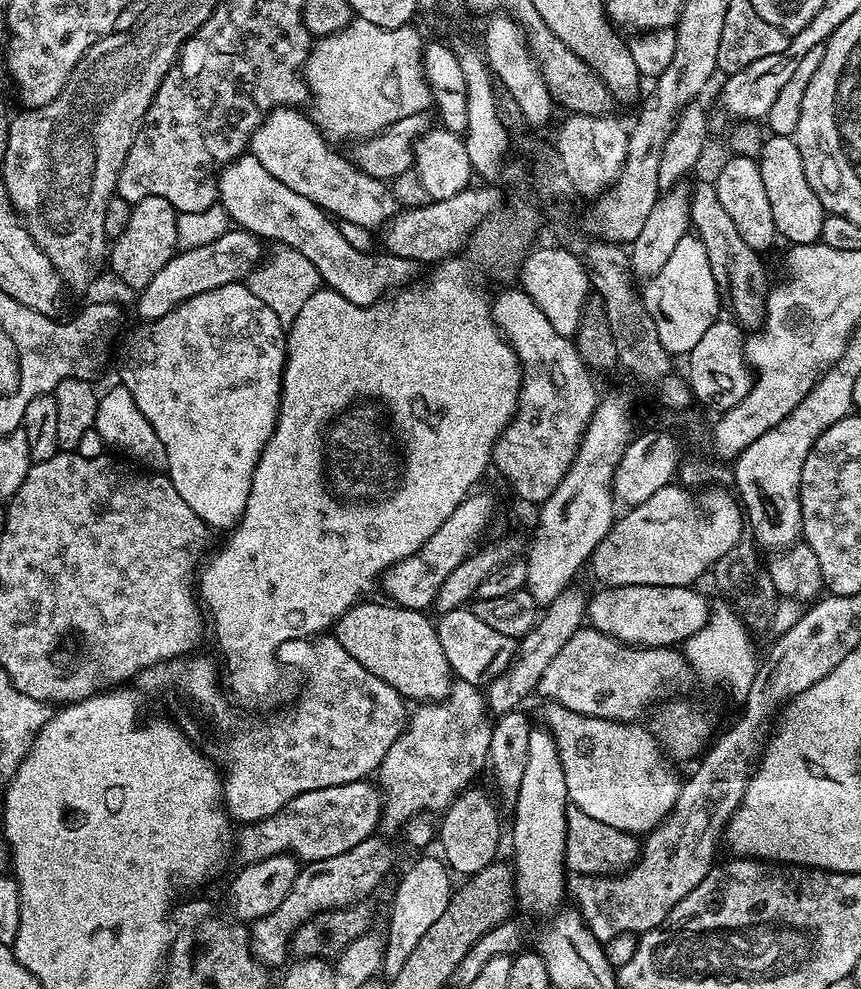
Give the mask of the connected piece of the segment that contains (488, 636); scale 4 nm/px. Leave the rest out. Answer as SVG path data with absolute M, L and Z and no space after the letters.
M471 607L455 608L443 613L439 619L435 621L435 626L438 640L442 642L442 654L446 654L446 662L450 662L453 673L463 683L487 686L512 665L517 641L486 626L486 622L478 618Z

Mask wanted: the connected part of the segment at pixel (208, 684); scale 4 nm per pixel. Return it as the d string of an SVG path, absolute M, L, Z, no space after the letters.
M321 634L315 637L314 643L308 638L286 642L279 650L278 659L281 665L293 664L300 668L311 662L315 652L316 692L306 693L285 716L280 716L277 720L240 717L228 705L229 697L222 687L221 677L220 680L216 677L215 666L210 661L203 660L200 654L153 664L139 673L138 681L140 680L146 691L161 692L166 699L180 704L176 708L175 719L189 737L199 741L203 751L218 765L224 782L223 807L228 809L233 821L241 825L252 824L255 820L265 820L278 814L300 794L322 790L326 786L342 786L369 779L379 769L390 746L398 742L410 719L409 709L404 709L404 697L399 696L386 682L382 682L382 678L370 674L370 670L366 670L362 662L350 658L350 654L342 650L335 635Z

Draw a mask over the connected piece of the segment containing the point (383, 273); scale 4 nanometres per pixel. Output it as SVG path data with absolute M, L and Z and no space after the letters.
M251 154L240 156L218 172L218 203L228 211L233 225L259 236L263 241L274 240L300 252L320 272L327 287L342 294L354 306L370 306L383 300L393 290L415 281L417 265L406 258L387 254L375 256L355 248L344 237L345 229L329 213L323 212L310 198L302 198L290 186L285 186L266 171L266 166Z

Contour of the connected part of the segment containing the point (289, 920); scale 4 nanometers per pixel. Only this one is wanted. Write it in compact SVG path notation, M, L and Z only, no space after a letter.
M374 834L354 846L354 850L338 854L338 858L326 858L313 864L305 863L301 867L300 877L294 882L290 894L282 898L282 906L251 921L252 952L261 964L272 970L279 964L287 965L290 960L292 936L303 924L322 912L359 905L364 901L362 899L370 895L391 874L392 867L396 864L396 852L392 849L391 842L383 838L388 839Z

